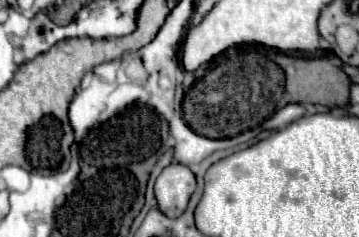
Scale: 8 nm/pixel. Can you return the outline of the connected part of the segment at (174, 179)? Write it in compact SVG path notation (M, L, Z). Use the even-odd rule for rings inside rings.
M170 163L160 173L154 185L158 207L168 217L178 217L186 209L194 189L196 189L196 179L194 173L188 169L188 165Z

